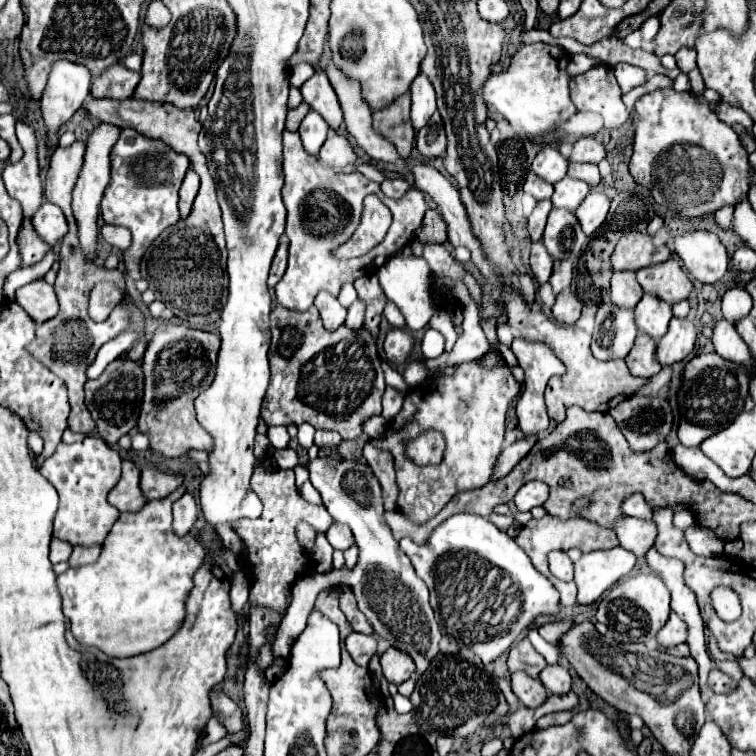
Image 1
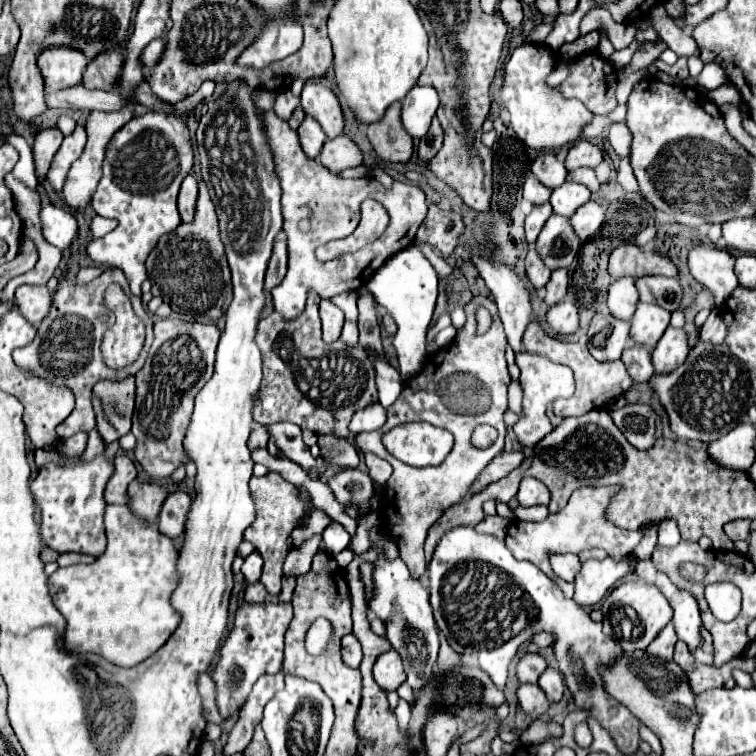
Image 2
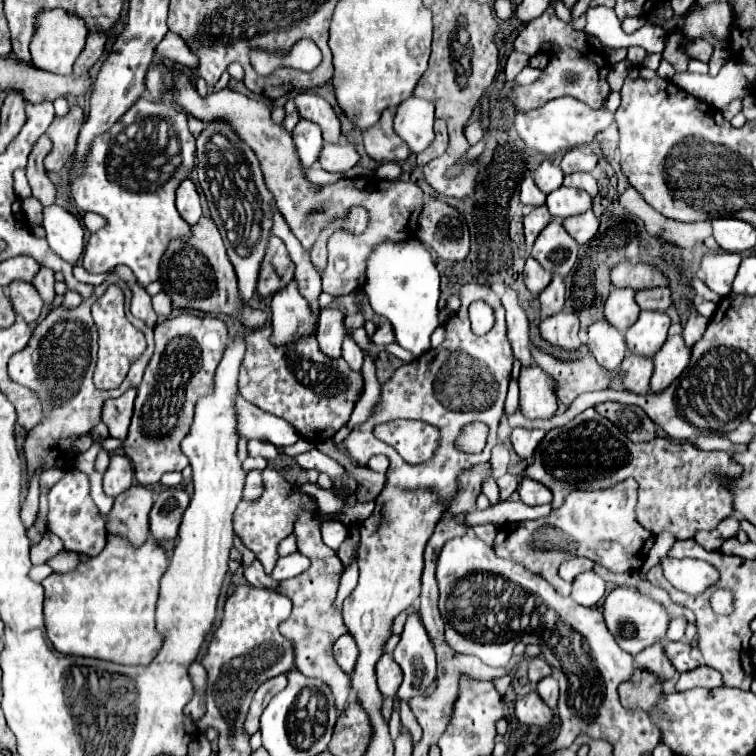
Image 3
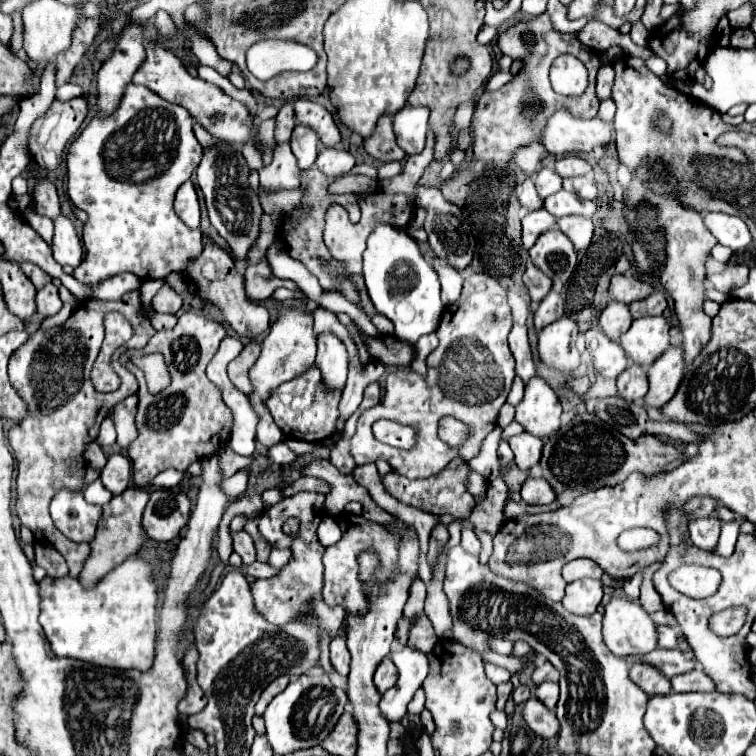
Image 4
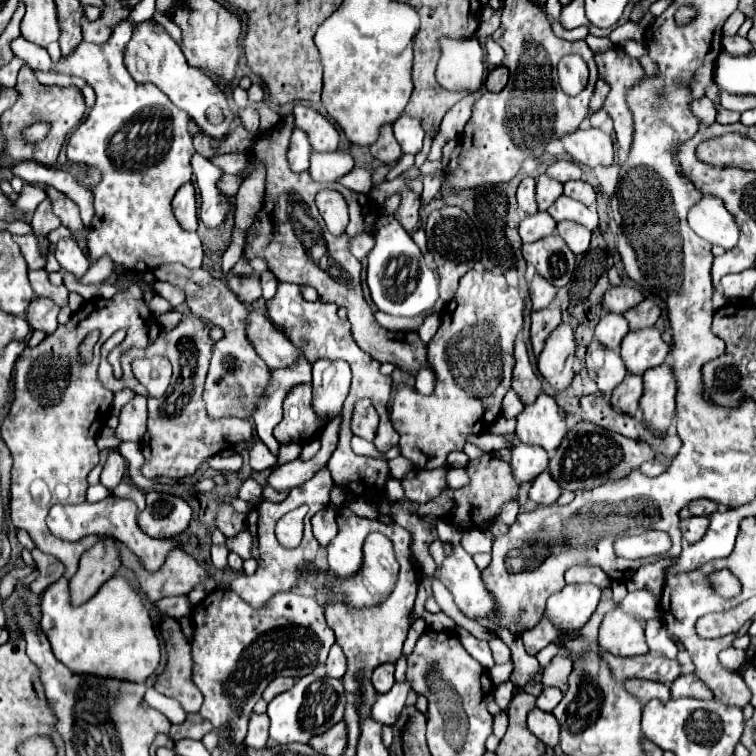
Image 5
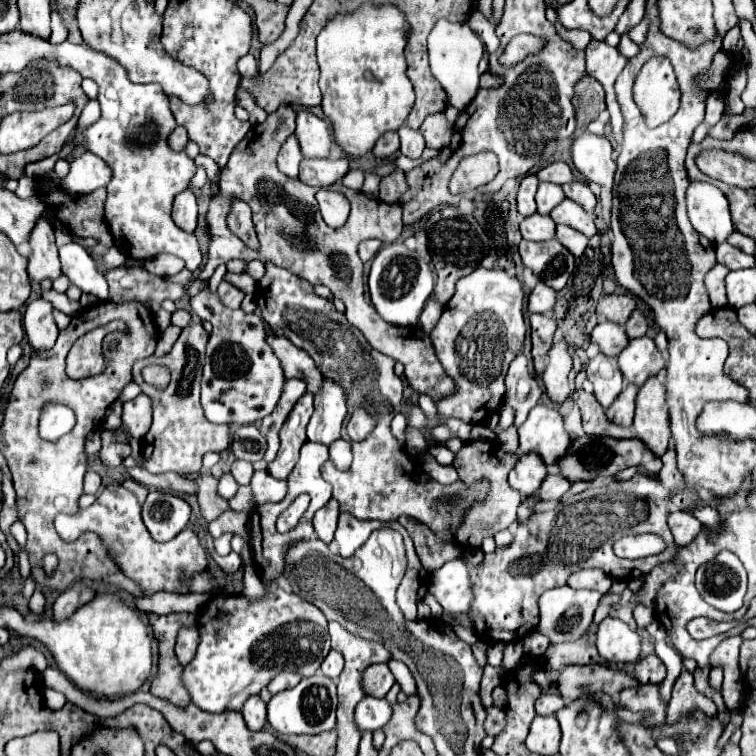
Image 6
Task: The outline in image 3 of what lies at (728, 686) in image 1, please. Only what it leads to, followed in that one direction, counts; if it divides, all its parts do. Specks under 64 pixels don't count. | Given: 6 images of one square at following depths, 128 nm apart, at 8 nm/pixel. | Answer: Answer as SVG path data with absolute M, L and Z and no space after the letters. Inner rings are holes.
M698 666L686 674L680 674L678 682L676 682L676 690L678 692L684 692L684 690L690 690L690 688L696 688L696 686L704 686L704 688L718 688L722 686L722 680L720 680L720 674L708 666Z

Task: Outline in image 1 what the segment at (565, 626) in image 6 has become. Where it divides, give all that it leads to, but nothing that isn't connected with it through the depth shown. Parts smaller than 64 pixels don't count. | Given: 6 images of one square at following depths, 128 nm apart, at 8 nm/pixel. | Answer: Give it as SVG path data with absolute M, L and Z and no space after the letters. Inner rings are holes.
M622 546L614 550L598 550L582 554L582 558L574 564L574 582L578 586L578 604L596 602L610 586L614 586L620 578L632 572L634 568L632 552Z

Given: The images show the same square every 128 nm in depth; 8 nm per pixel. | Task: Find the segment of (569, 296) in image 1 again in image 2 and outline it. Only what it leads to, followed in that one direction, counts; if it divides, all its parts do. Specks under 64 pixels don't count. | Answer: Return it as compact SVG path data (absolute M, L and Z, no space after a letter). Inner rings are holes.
M560 302L556 306L552 306L546 314L550 328L556 334L562 336L570 336L578 330L578 306L574 306L572 302Z

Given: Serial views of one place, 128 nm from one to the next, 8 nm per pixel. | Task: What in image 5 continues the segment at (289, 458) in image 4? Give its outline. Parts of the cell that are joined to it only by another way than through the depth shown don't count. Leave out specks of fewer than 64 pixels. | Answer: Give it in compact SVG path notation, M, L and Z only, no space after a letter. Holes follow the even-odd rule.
M252 440L250 444L248 444L248 462L250 462L250 466L252 466L252 470L266 470L266 468L270 468L274 462L276 462L276 456L272 456L270 452L268 452L268 448L260 442L260 440Z

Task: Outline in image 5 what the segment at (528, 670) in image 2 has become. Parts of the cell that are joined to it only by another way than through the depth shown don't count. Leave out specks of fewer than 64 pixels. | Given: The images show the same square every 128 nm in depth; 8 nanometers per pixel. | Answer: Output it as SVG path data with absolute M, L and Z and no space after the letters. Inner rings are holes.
M554 656L552 662L542 672L542 684L544 686L556 686L562 692L566 692L568 690L568 676L572 674L572 670L574 670L574 664L570 658Z

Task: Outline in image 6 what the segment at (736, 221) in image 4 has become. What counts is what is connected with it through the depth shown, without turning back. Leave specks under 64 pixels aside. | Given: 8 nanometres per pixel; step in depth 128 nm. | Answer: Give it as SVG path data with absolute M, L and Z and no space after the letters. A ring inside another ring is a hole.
M690 182L686 190L686 208L696 232L714 244L726 242L728 234L734 230L726 196L710 182Z

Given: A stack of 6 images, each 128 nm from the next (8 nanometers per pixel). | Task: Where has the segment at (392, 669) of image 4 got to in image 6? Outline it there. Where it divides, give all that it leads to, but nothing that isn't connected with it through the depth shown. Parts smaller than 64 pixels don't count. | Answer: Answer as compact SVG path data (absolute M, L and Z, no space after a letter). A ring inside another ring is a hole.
M372 664L362 674L362 688L368 696L384 698L392 686L394 686L394 676L388 664Z

